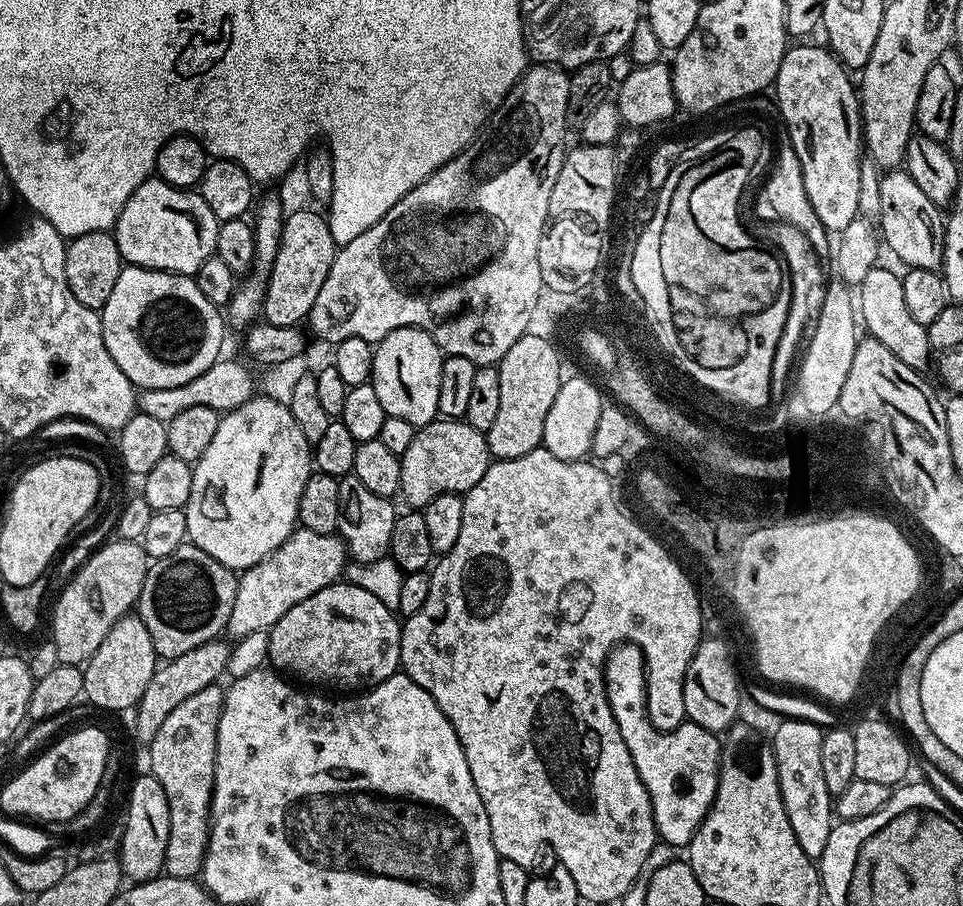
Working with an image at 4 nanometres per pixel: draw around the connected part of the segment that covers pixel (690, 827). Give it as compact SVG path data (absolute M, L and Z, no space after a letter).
M627 642L616 645L604 664L604 692L608 695L610 710L614 714L614 722L618 722L618 730L622 734L622 742L630 750L630 758L650 794L652 813L656 823L656 835L665 844L677 850L687 849L694 834L712 808L716 797L716 787L720 777L720 745L721 737L714 732L707 732L691 722L679 724L669 732L658 732L647 722L642 722L642 673L644 671L644 655L636 644Z

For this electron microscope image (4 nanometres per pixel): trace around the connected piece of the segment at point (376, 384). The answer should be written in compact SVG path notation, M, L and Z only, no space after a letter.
M399 328L390 333L385 340L379 341L375 345L375 350L370 383L377 391L385 413L394 418L406 418L406 422L417 426L429 424L437 419L438 386L442 378L444 356L429 332L424 332L421 328Z

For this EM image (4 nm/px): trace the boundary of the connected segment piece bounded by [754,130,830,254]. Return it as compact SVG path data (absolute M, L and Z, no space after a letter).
M787 130L780 132L780 145L776 148L776 165L771 165L766 179L760 185L754 197L754 212L756 216L770 218L782 224L789 224L798 229L812 244L812 251L823 254L829 251L830 233L818 222L818 214L814 214L814 206L810 206L810 198L806 194L806 182L802 178L802 166L798 162L798 154L792 145L792 139Z

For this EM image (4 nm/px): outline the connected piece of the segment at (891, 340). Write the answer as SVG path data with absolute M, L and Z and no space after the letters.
M883 266L872 268L870 274L866 274L866 278L862 278L858 285L858 316L863 327L864 324L868 327L867 335L871 339L882 342L882 346L902 358L906 366L924 370L928 364L928 355L933 355L934 349L932 343L927 340L927 327L914 322L910 315L906 298L902 298L902 279L899 275L895 276L890 269Z

